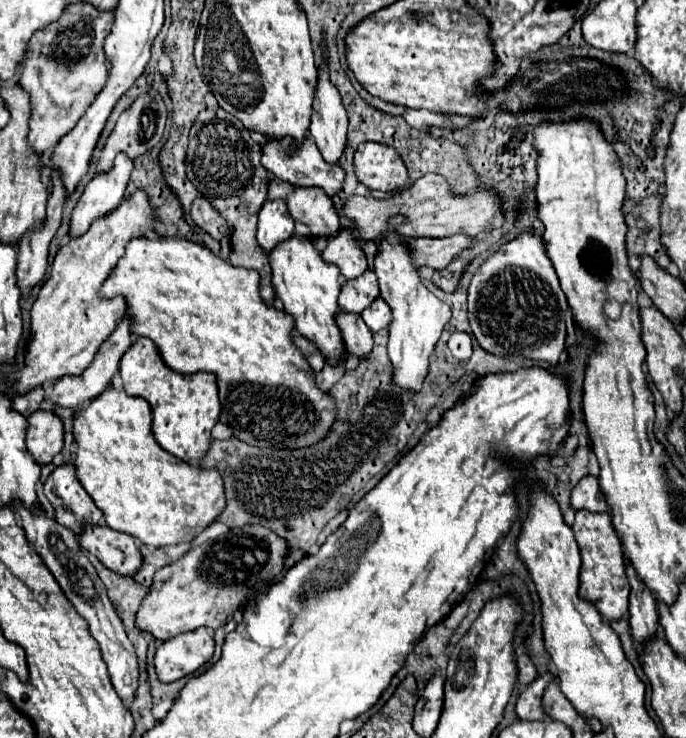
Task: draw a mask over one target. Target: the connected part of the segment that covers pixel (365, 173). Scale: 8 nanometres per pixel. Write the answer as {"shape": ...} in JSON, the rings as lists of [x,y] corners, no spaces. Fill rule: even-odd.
{"shape":[[[361,144],[353,156],[353,166],[357,180],[369,190],[395,192],[407,184],[407,168],[401,156],[385,144]]]}

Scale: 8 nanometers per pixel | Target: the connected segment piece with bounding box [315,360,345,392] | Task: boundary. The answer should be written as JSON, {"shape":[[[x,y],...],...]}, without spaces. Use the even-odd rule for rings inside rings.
{"shape":[[[341,360],[341,364],[337,364],[337,366],[325,364],[325,368],[315,374],[317,388],[321,388],[323,392],[327,392],[343,376],[343,372],[345,372],[345,360]]]}

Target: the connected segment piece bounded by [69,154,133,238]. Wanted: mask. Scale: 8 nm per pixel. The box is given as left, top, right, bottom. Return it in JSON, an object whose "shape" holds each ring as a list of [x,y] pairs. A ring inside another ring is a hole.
{"shape":[[[119,154],[111,172],[93,178],[85,186],[79,202],[71,212],[69,238],[83,236],[97,218],[113,212],[121,204],[131,170],[133,162],[125,154]]]}

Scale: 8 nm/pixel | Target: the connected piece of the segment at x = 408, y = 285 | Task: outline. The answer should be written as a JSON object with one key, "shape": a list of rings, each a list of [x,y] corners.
{"shape":[[[393,216],[389,220],[391,232],[381,240],[379,252],[375,256],[375,274],[379,282],[379,296],[391,306],[391,324],[389,324],[389,360],[393,364],[393,384],[399,388],[409,388],[419,392],[421,384],[429,370],[429,356],[451,318],[451,308],[431,294],[419,278],[417,268],[411,264],[411,254],[405,248],[405,238],[393,232],[393,226],[403,224],[403,216]]]}

